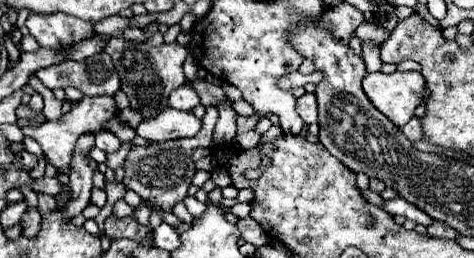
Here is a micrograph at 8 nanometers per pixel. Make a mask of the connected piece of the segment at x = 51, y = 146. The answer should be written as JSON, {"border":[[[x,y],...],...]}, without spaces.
{"border":[[[85,96],[77,106],[73,106],[67,114],[63,114],[59,120],[45,122],[37,128],[27,126],[25,136],[37,140],[43,148],[43,154],[53,162],[55,168],[67,168],[71,160],[71,152],[75,148],[75,142],[85,132],[99,132],[103,130],[103,120],[109,120],[115,112],[115,100],[111,96]]]}

